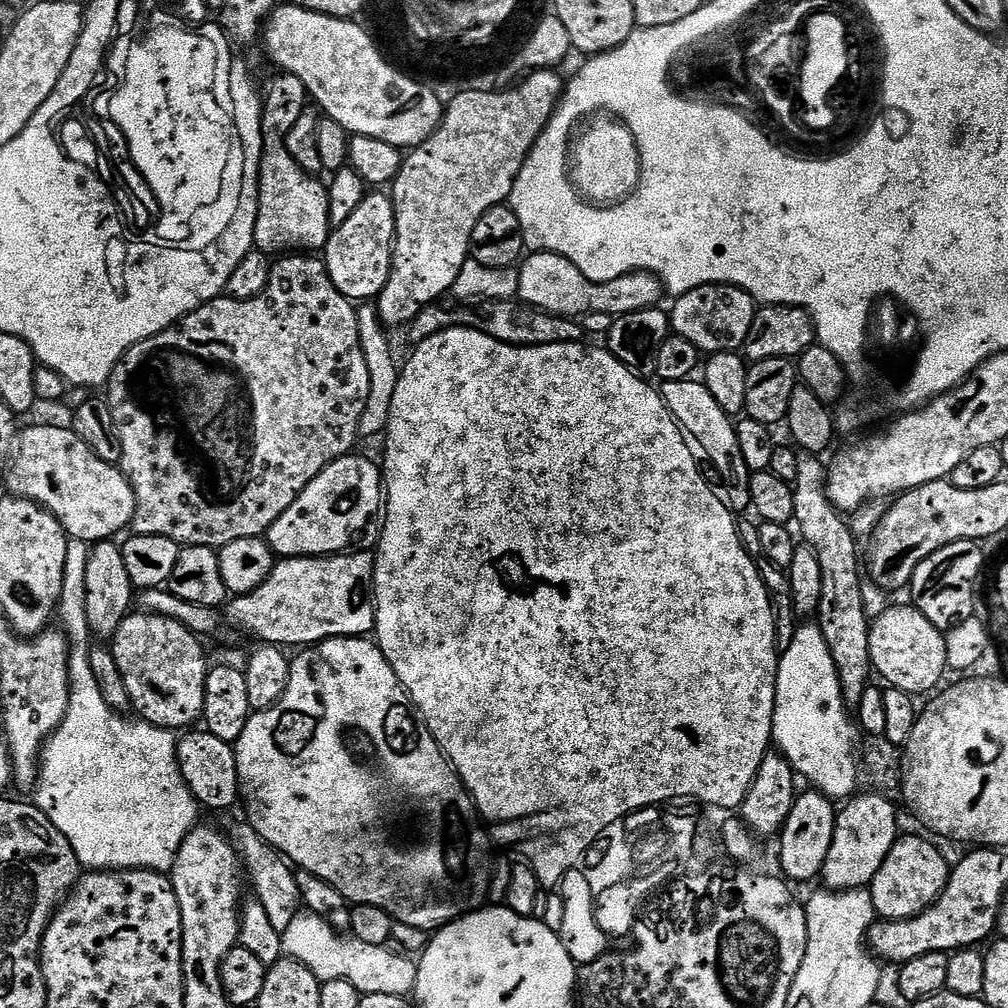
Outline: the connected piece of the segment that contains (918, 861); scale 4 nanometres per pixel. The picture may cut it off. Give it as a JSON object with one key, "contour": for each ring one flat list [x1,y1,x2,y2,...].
{"contour":[[901,835,871,882,872,905,885,921,908,920,911,916,919,916,925,908,932,907,940,899,941,892,948,886,949,875,950,863,930,841,920,836]]}

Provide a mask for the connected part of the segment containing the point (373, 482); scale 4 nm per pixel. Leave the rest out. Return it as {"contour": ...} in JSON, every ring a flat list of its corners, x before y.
{"contour":[[357,454,341,456,327,464,308,485,300,491,296,501,283,512,266,533,267,545,277,557,331,556,344,554,353,547,356,535,382,512,382,472]]}

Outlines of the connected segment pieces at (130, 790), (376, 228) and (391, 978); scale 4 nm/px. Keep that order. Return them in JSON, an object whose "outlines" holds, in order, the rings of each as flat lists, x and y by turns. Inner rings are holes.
{"outlines":[[[69,539,68,549,66,550,66,566,64,567,64,581,62,582,62,590,60,591,60,602,58,605,58,620,60,616,59,627,62,629,65,636,68,638,70,651,68,653,68,683,72,689,72,696,68,699,68,713,64,715,64,721,61,722,59,728,48,737,46,747,42,752,42,764,52,771,52,781,49,784,41,783,35,789,36,797,34,803,37,808,42,809,50,818,50,822,54,822,56,829,64,835,66,842,70,842,70,846,76,851,76,856,80,859,81,865,88,870,123,870,125,868,147,868,161,874,168,874,172,871,172,863,176,860,176,851,179,850,180,844,186,838,186,834,197,827,196,811,198,805,194,794,190,790,190,786,186,786,186,778,182,778,182,770,180,763,176,761,176,745,178,736,175,731,159,728,156,724,152,724,148,720,139,718,131,718,127,720,124,714,121,714,117,709,112,708,106,702,106,698,102,698,102,692,98,690,98,682,94,682,94,674,90,671,90,629,88,619,86,618,86,562,88,561,89,545,82,540]],[[372,190,364,196,342,226,331,231,322,252,328,277,333,280,336,289,353,302,368,302,378,297,386,286,391,268,392,244,396,232,395,211,392,209,391,195,384,193,383,196,380,192,383,191]],[[311,910,297,911,290,926,286,926,282,933,283,955,287,959,302,962,302,966,315,972,321,982,344,979,352,983,361,994,407,997,416,986,417,961,400,952,391,952,389,948,385,945,370,945,353,934,345,934]]]}

